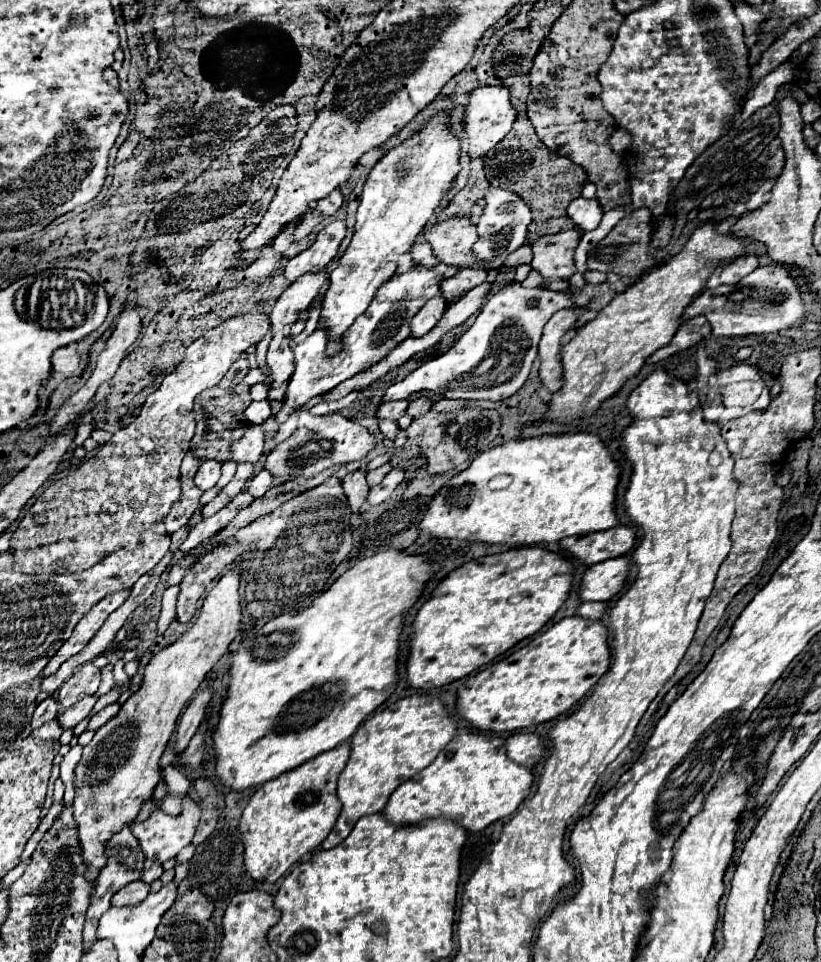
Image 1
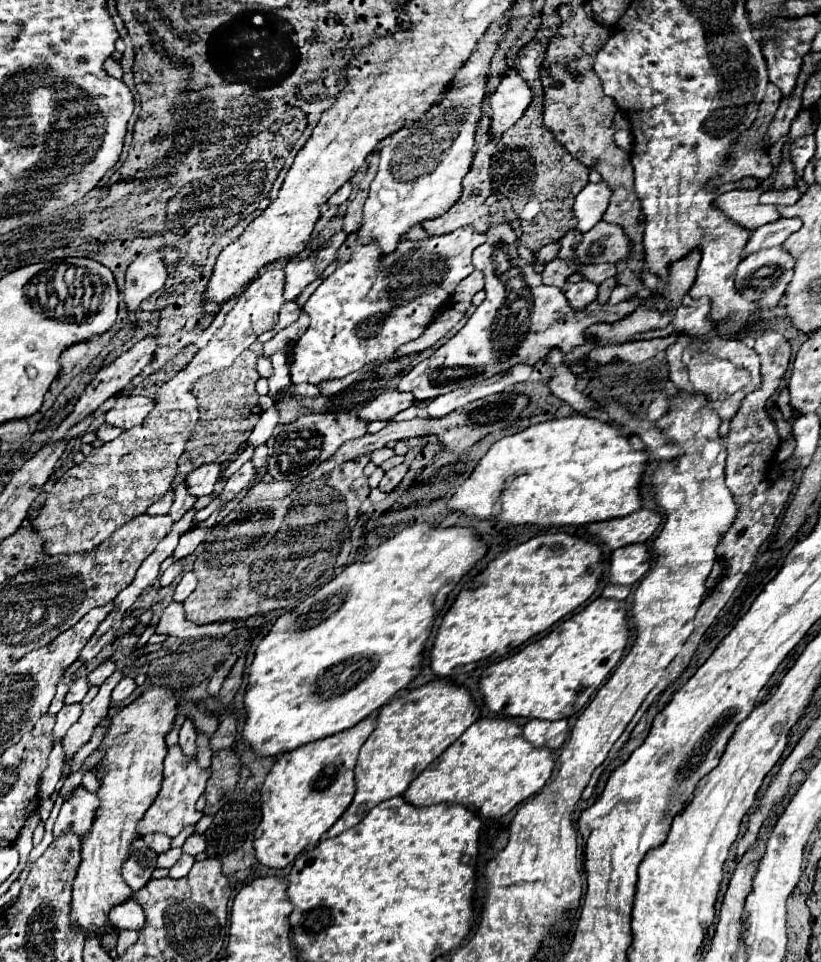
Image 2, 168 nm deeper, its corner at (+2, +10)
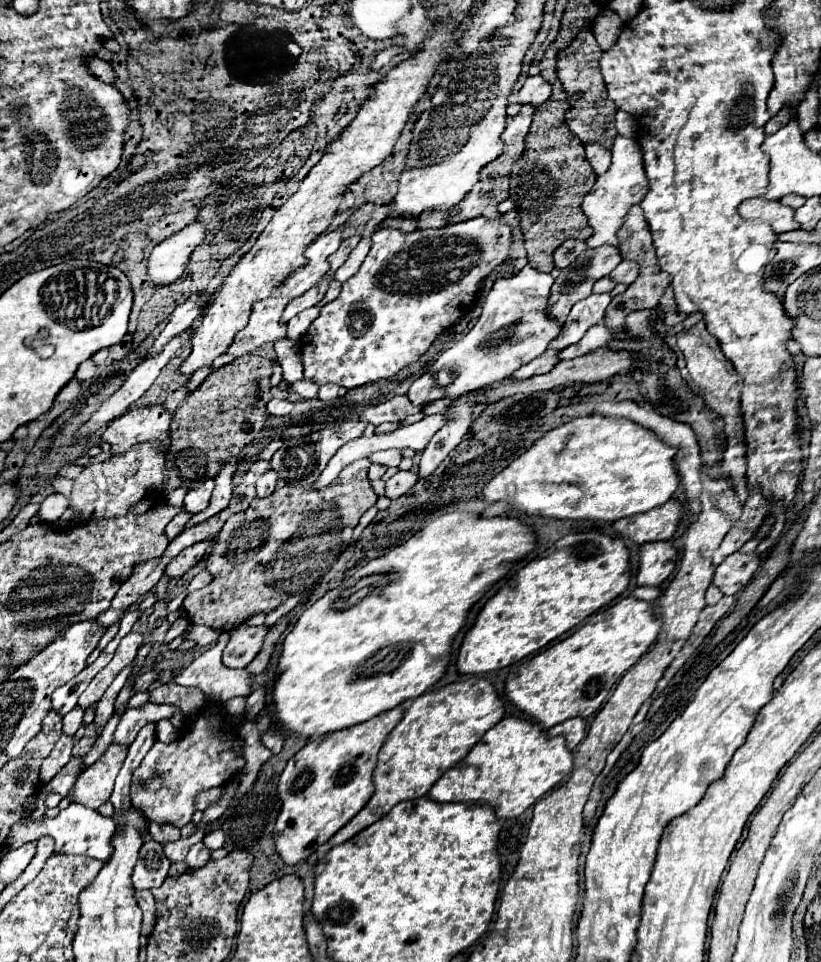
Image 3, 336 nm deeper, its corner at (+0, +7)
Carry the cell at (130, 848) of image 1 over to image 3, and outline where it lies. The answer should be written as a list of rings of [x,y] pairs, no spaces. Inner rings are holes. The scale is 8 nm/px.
[[[145,841],[139,851],[139,861],[133,869],[135,889],[155,889],[159,887],[169,871],[171,861],[163,853],[163,845],[155,841]]]

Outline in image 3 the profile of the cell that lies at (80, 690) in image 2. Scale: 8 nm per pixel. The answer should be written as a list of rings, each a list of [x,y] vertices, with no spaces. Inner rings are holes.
[[[75,705],[75,707],[63,717],[63,731],[65,731],[67,735],[75,735],[77,727],[81,725],[81,721],[83,721],[83,709],[79,709],[79,705]]]

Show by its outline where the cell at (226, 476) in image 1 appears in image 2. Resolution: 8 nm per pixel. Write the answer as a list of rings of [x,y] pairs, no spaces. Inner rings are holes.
[[[273,406],[273,408],[269,408],[269,410],[265,410],[261,414],[261,418],[259,418],[255,430],[251,432],[247,444],[251,444],[251,446],[265,444],[271,438],[271,434],[273,434],[273,430],[275,430],[277,424],[279,424],[279,414],[277,414],[277,408]]]

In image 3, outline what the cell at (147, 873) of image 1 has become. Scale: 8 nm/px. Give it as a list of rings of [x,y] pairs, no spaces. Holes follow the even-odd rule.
[[[149,823],[149,835],[159,841],[161,845],[167,845],[167,843],[175,843],[179,839],[179,829],[165,823],[165,825],[159,825],[159,823]]]

